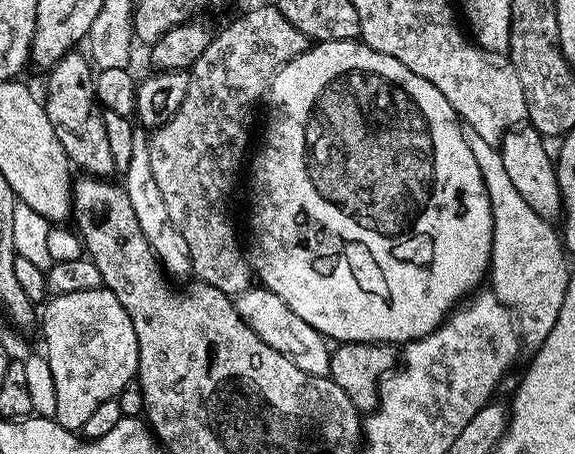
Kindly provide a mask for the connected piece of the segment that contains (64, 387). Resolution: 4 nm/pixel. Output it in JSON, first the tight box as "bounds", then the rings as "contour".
{"bounds":[40,286,139,433],"contour":[[[105,286],[96,290],[82,290],[73,294],[51,297],[40,314],[40,328],[46,349],[44,355],[52,371],[56,387],[56,414],[54,419],[68,431],[77,433],[88,422],[89,415],[101,402],[115,399],[124,386],[133,383],[139,366],[139,342],[132,320],[120,300]]]}

